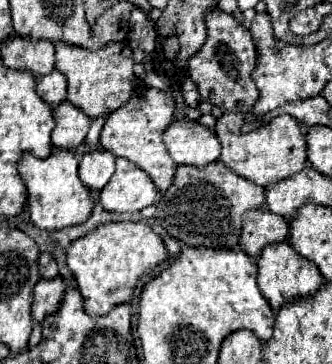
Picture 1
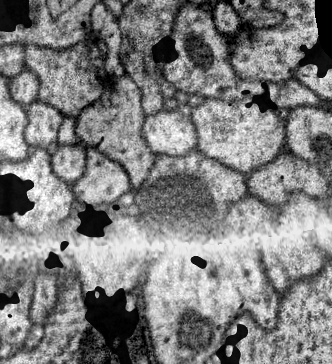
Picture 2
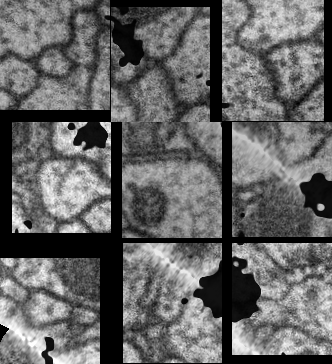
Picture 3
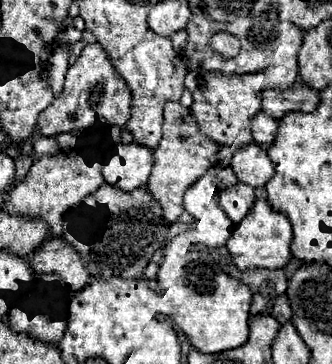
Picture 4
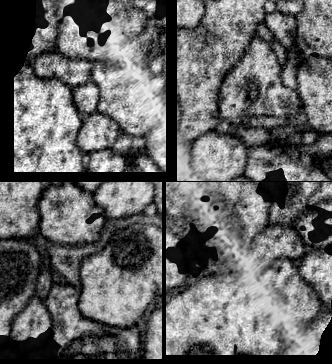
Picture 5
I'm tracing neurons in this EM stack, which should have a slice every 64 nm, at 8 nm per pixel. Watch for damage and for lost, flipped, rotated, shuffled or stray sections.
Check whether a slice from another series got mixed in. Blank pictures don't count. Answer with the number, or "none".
none

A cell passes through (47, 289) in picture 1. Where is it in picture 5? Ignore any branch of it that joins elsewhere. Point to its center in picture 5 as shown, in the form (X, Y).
(32, 328)

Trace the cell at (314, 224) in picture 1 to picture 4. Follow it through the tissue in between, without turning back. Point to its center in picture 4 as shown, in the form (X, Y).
(0, 279)

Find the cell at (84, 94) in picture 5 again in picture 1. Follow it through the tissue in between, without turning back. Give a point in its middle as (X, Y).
(51, 87)

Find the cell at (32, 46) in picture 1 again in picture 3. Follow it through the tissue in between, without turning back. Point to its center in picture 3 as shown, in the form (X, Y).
(81, 51)

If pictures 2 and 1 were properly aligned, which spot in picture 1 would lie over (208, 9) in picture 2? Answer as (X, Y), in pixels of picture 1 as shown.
(244, 27)

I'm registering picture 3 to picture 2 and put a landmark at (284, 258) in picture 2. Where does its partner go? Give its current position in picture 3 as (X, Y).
(304, 60)

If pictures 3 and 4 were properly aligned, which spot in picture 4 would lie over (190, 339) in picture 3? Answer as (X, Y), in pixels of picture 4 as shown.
(19, 98)

